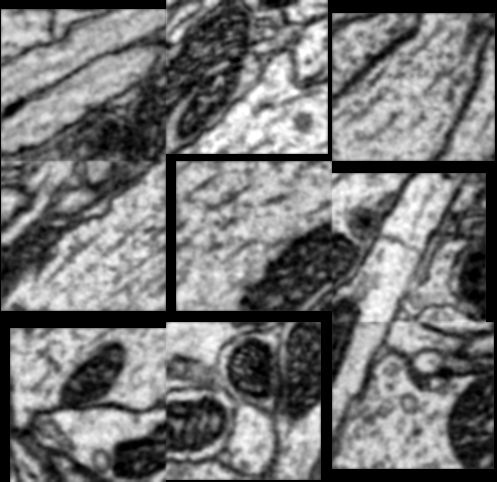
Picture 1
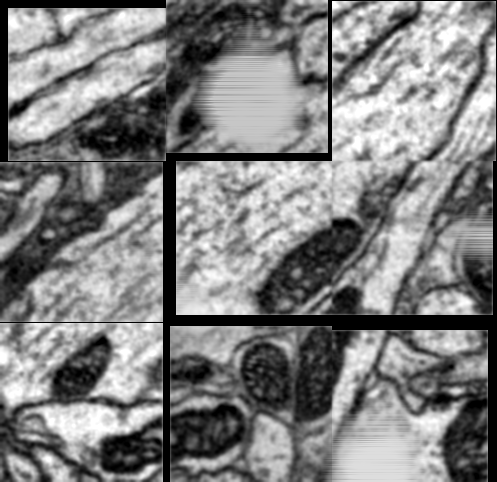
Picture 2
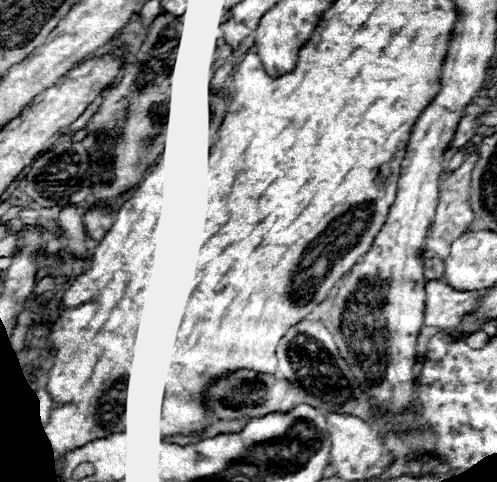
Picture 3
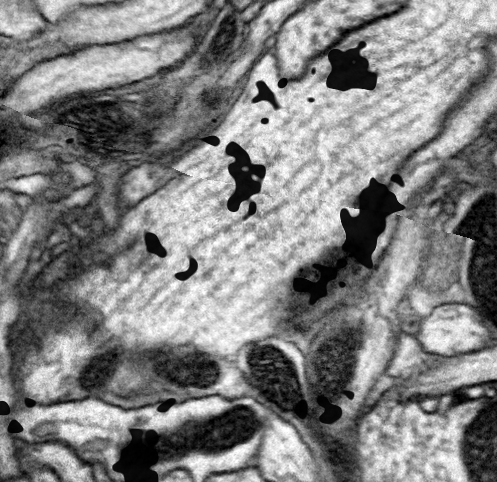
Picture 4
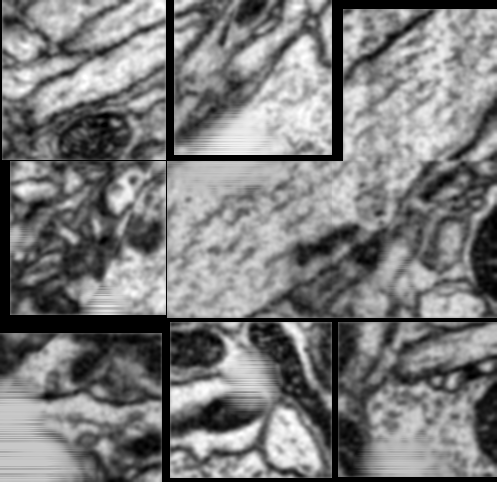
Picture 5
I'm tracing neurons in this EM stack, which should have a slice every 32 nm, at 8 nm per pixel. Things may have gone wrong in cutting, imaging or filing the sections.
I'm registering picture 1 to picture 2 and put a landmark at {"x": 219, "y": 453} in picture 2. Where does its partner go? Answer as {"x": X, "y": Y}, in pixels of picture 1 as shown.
{"x": 205, "y": 446}

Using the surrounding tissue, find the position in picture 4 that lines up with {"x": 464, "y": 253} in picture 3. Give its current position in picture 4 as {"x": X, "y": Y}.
{"x": 444, "y": 320}

